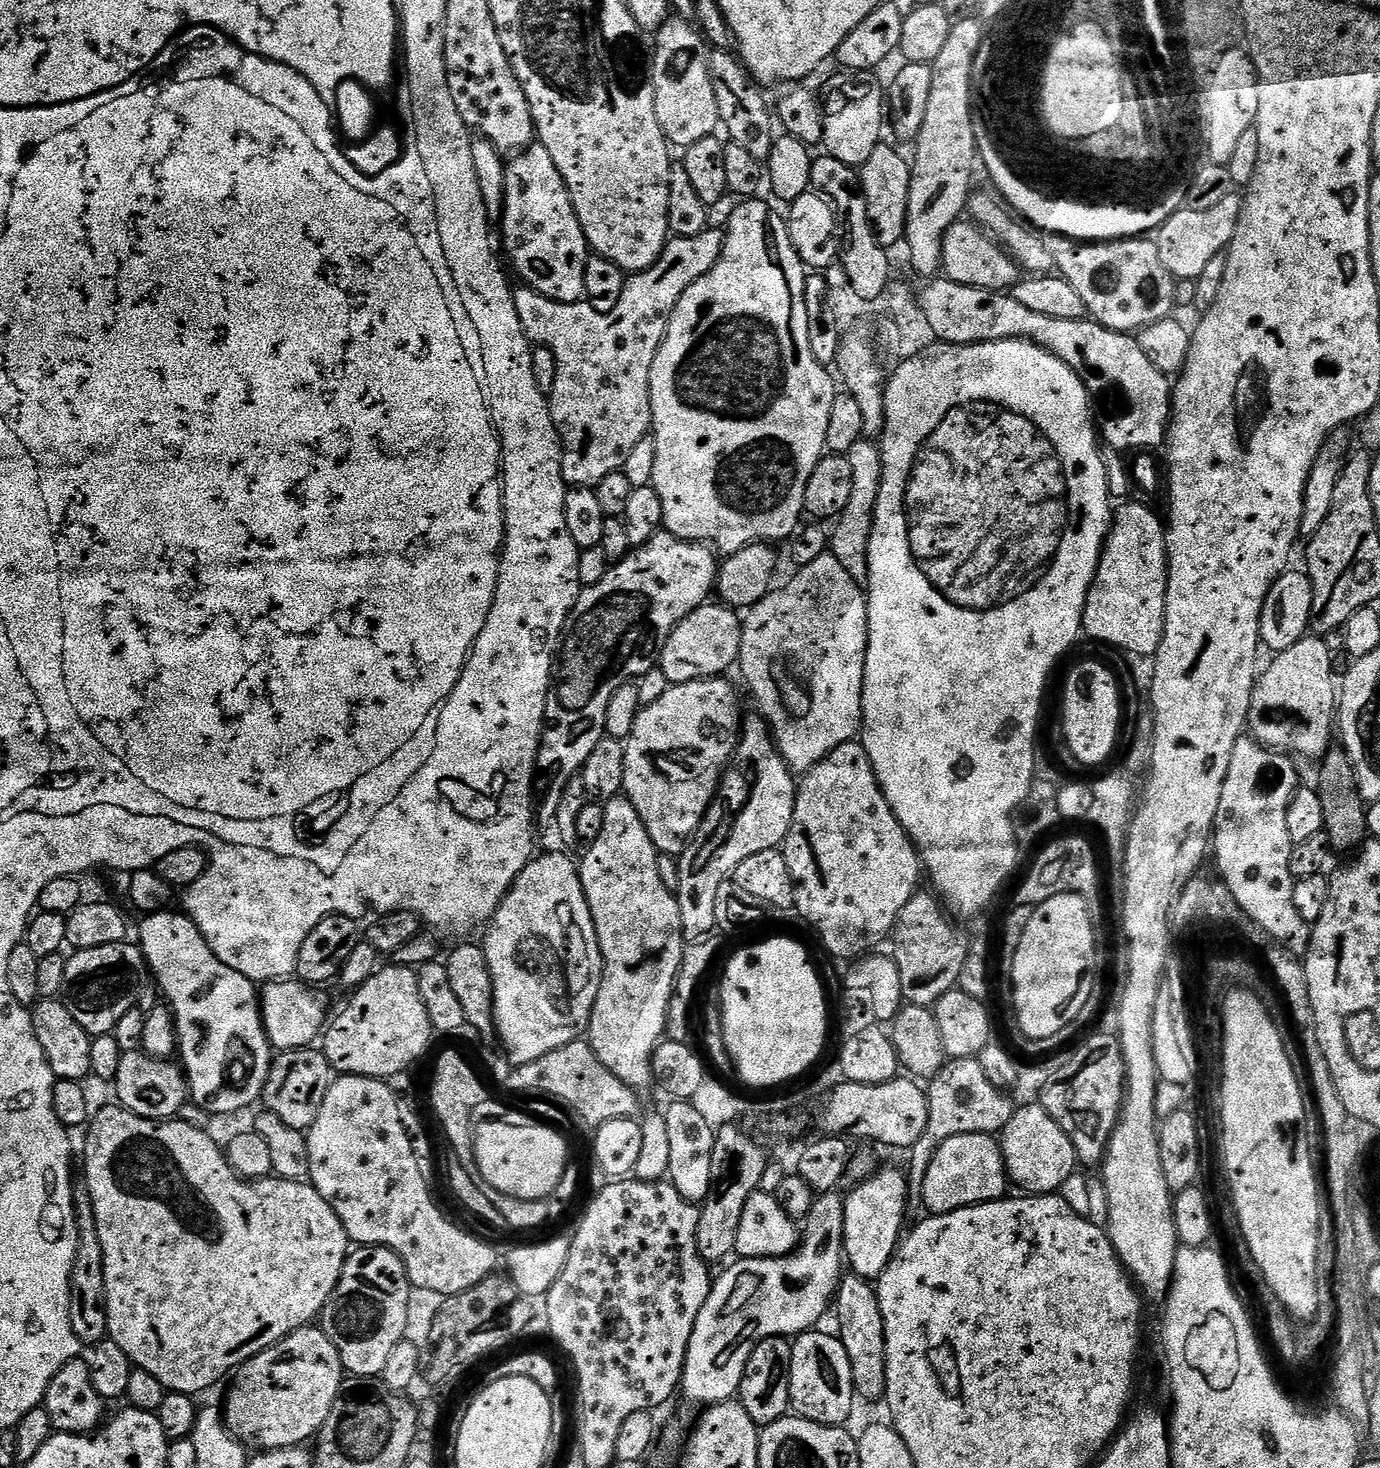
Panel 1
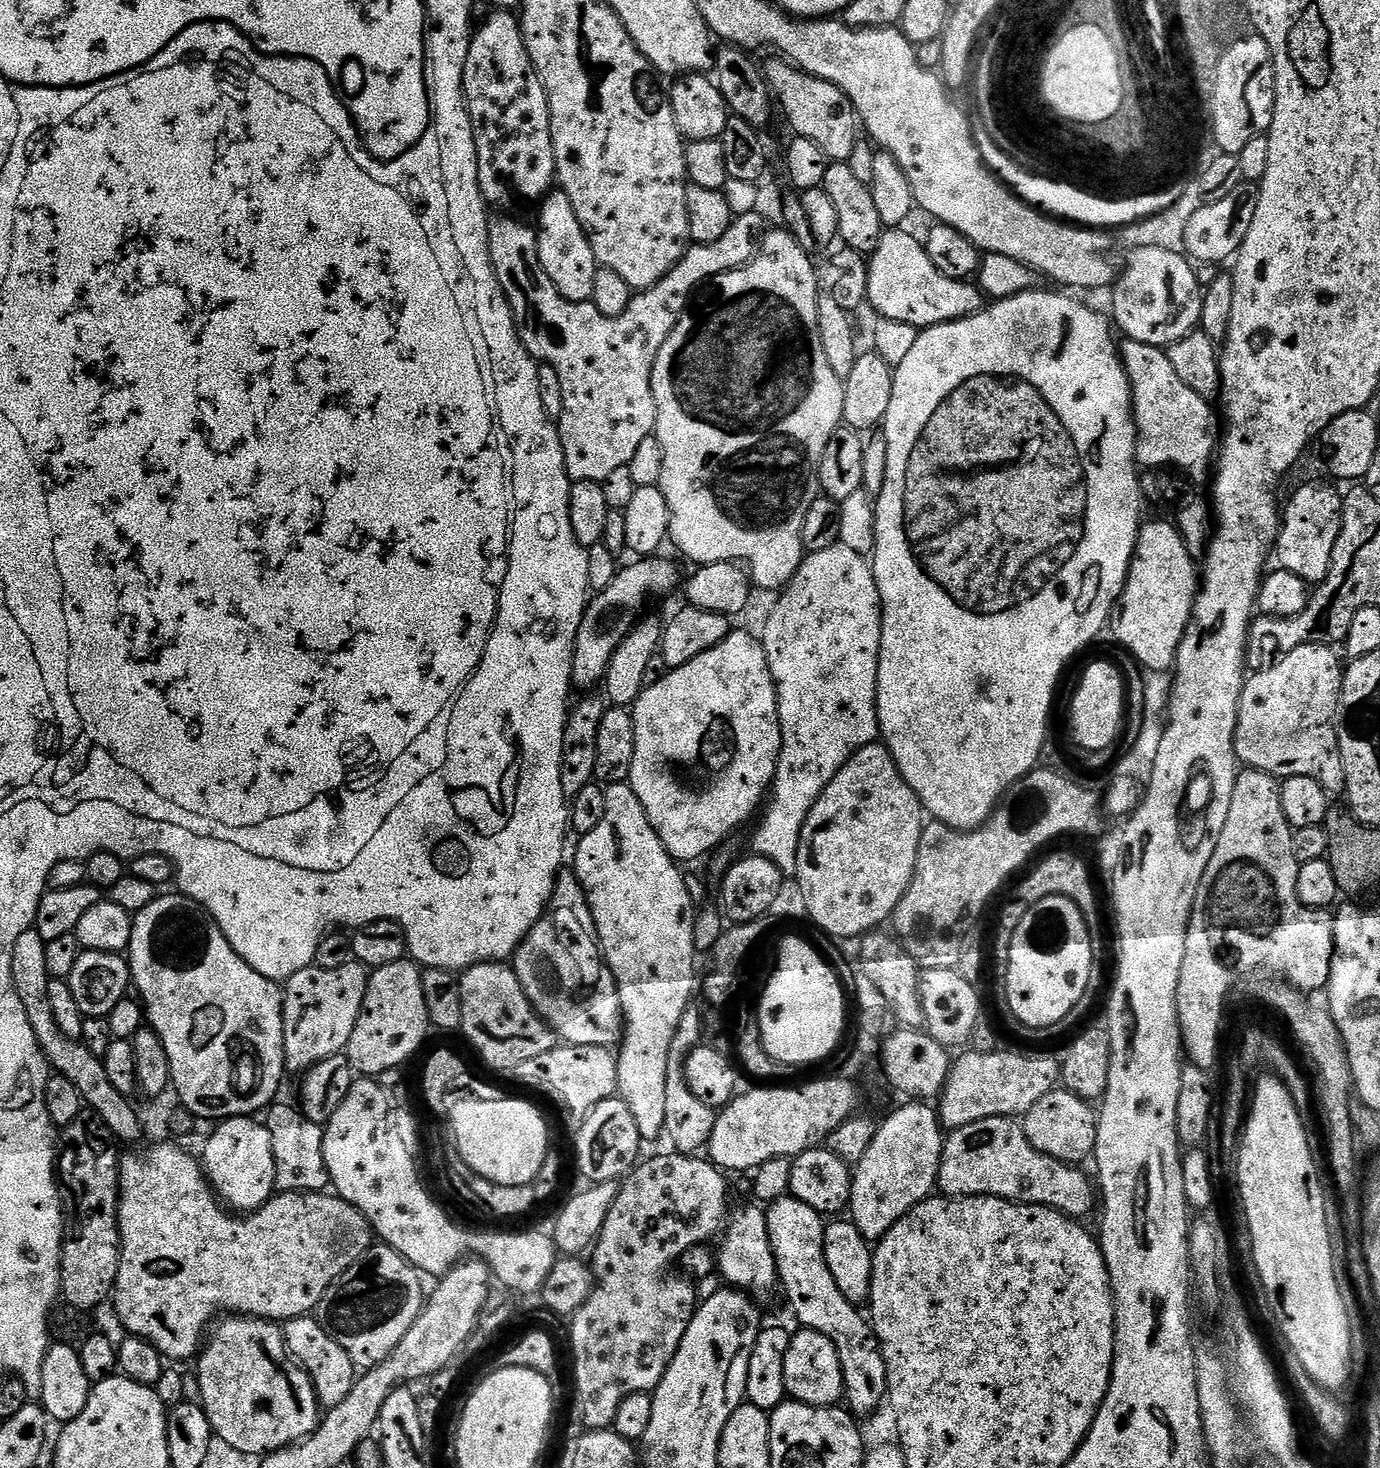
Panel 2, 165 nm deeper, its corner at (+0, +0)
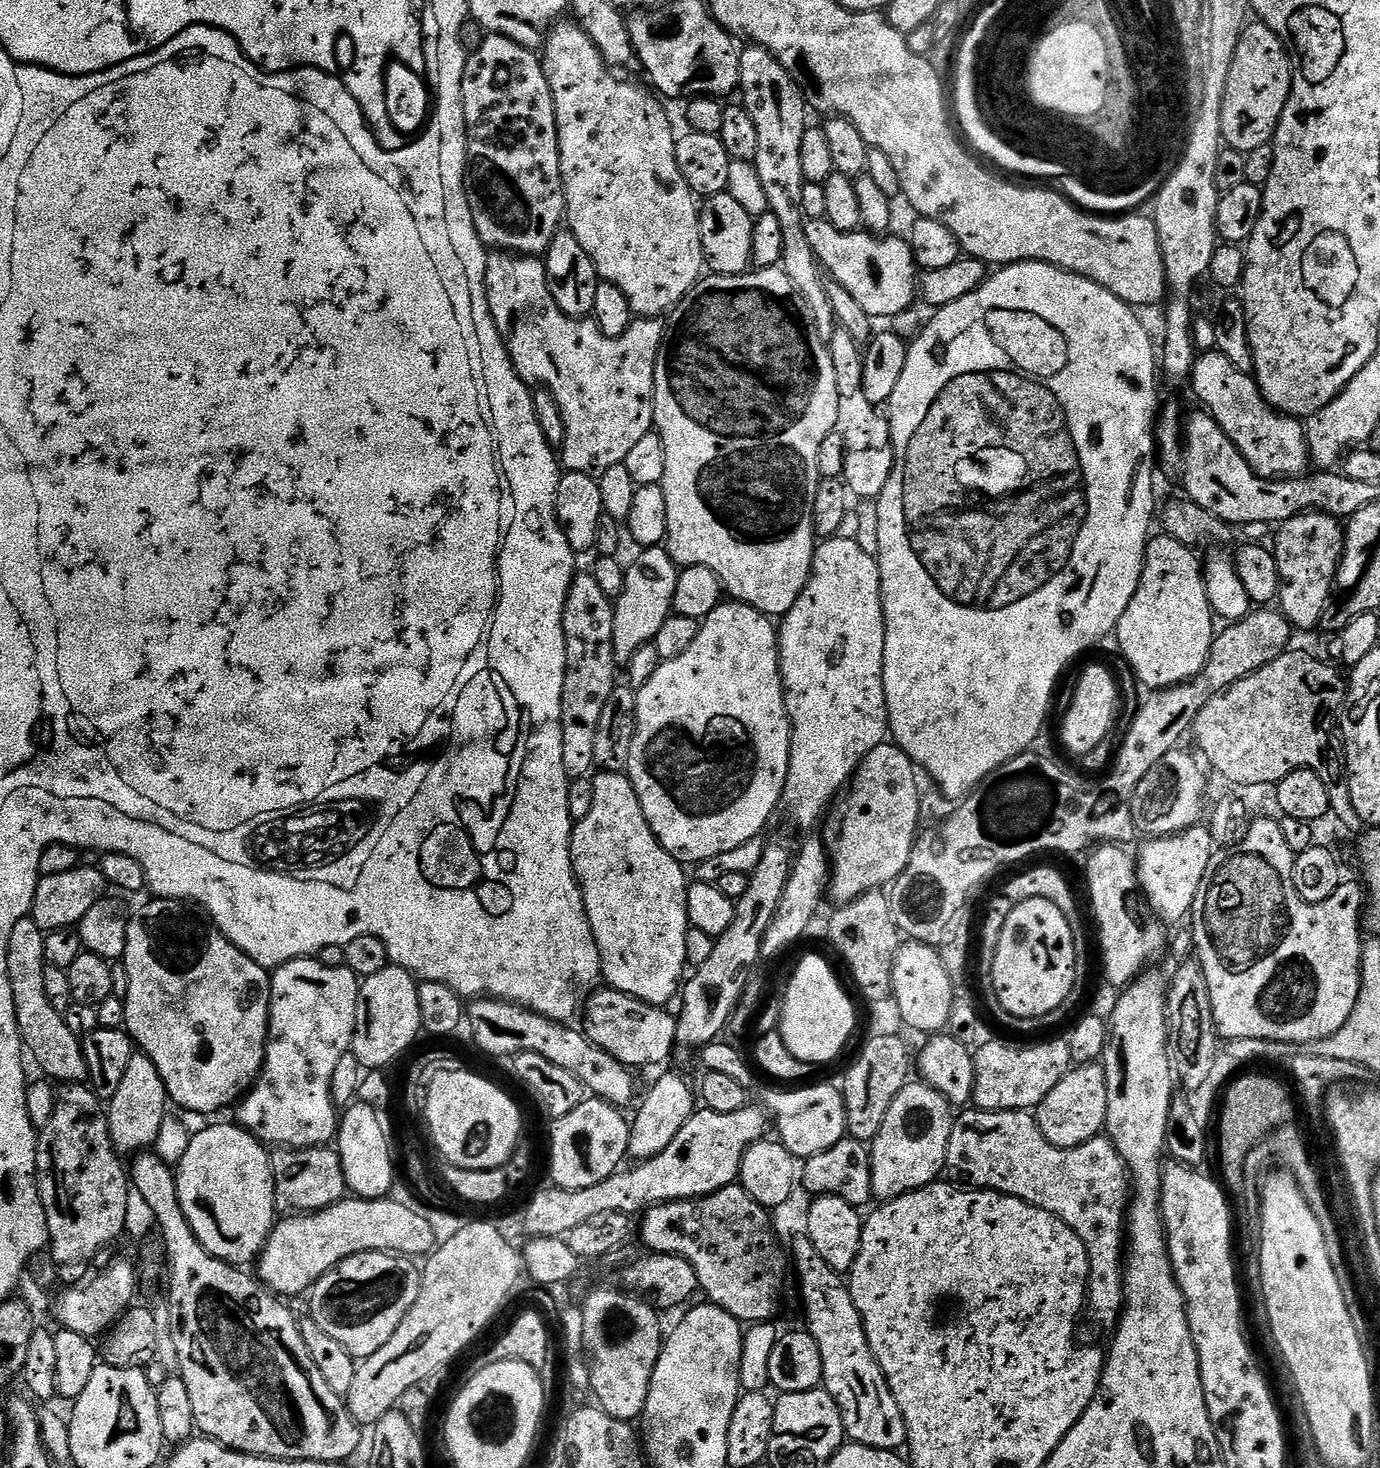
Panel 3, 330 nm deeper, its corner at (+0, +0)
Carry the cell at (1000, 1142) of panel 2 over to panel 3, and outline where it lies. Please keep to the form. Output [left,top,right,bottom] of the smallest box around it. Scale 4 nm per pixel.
[946,1110,1130,1321]

